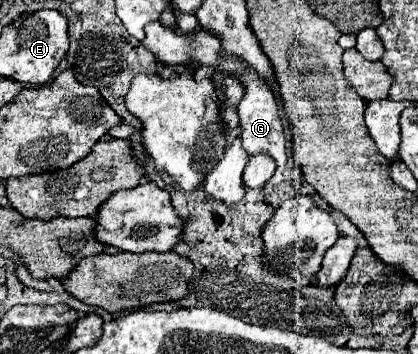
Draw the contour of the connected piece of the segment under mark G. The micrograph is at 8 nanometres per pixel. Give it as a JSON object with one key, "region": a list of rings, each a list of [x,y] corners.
{"region":[[[246,82],[244,86],[244,96],[236,108],[238,118],[240,118],[240,140],[242,140],[242,148],[250,154],[268,154],[270,158],[274,158],[276,162],[276,172],[270,178],[270,182],[264,186],[264,194],[270,196],[278,184],[284,182],[284,168],[286,168],[286,134],[284,134],[284,124],[280,118],[280,110],[278,110],[278,102],[274,100],[274,94],[270,94],[270,88],[266,88],[266,84],[260,82]]]}

